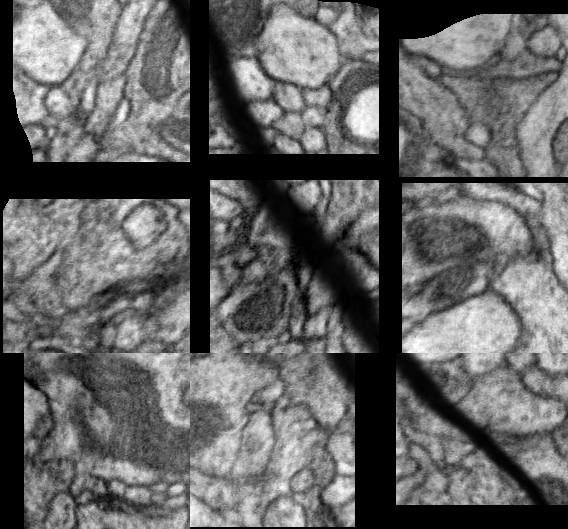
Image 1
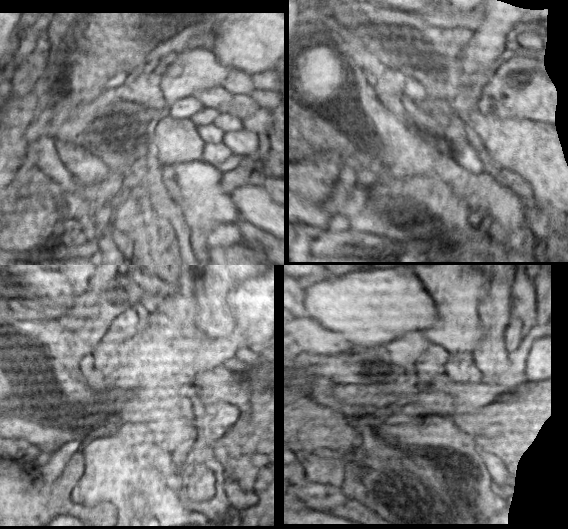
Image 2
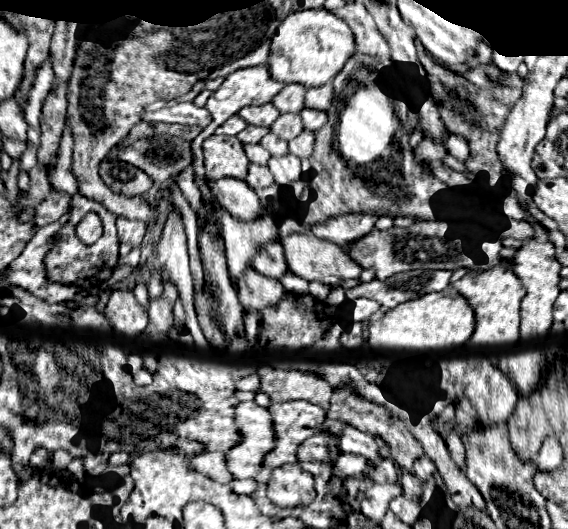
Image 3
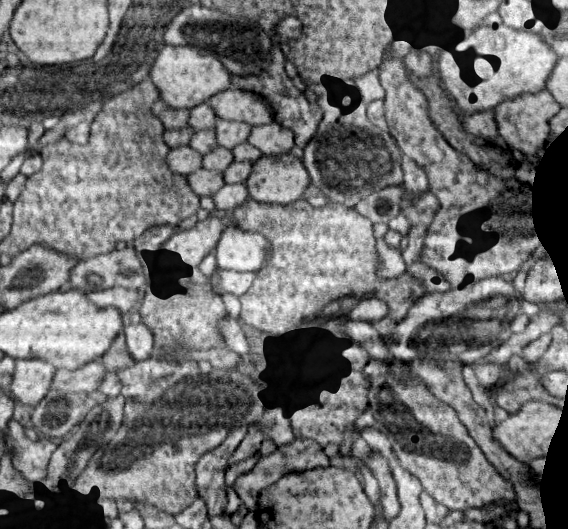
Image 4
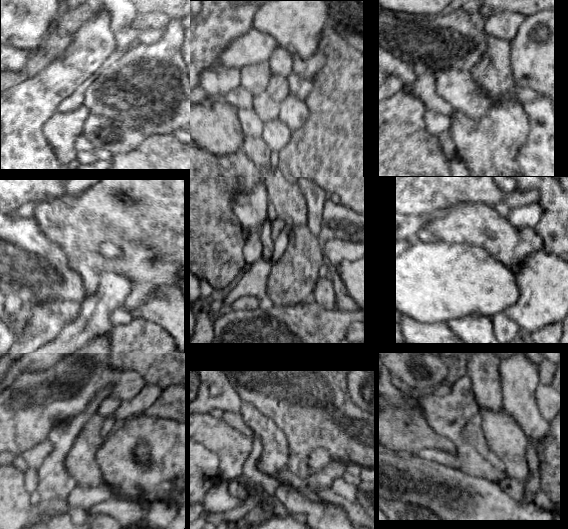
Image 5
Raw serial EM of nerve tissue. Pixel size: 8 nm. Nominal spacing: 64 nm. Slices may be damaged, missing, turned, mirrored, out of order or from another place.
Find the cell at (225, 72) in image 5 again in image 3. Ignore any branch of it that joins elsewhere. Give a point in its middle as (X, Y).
(234, 126)

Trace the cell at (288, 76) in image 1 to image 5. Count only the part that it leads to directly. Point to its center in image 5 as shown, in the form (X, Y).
(297, 22)

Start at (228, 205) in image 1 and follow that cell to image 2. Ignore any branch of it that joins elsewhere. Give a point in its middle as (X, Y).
(72, 207)

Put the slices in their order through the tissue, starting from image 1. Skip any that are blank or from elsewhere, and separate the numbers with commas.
1, 3, 2, 4, 5

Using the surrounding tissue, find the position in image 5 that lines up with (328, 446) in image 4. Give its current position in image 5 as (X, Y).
(153, 394)

